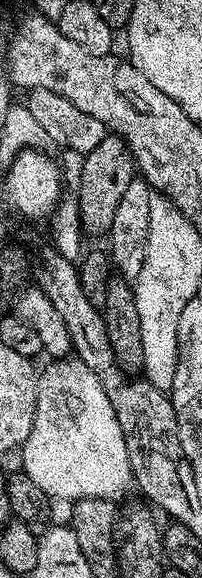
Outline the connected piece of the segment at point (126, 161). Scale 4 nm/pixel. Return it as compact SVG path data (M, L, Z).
M108 134L98 146L93 146L82 157L83 165L79 168L79 220L83 223L84 233L99 236L110 233L113 226L113 214L117 211L117 202L121 202L121 194L125 194L129 182L136 179L135 159L129 146L121 137Z

